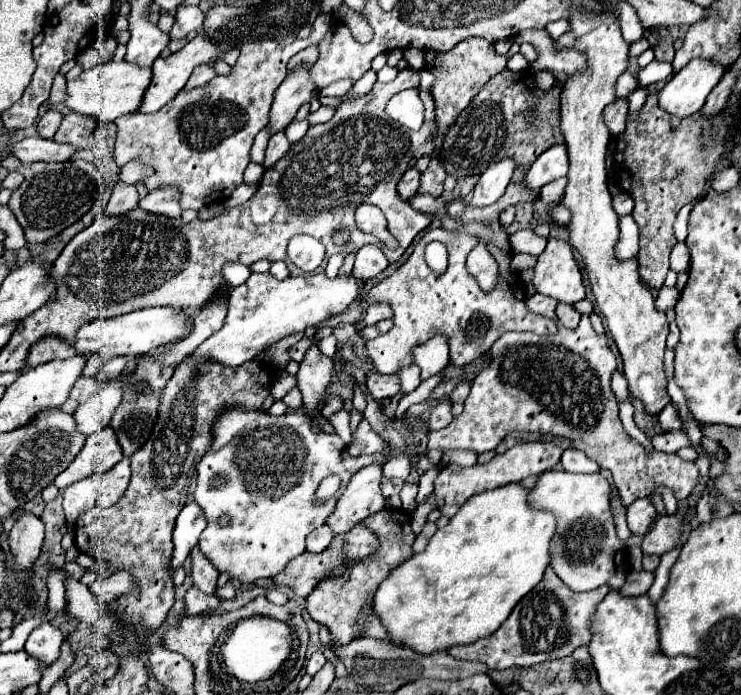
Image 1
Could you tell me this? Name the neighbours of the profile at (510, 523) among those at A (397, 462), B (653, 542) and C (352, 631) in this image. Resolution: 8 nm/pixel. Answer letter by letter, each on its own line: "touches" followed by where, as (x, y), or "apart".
A: apart
B: apart
C: touches (389, 575)

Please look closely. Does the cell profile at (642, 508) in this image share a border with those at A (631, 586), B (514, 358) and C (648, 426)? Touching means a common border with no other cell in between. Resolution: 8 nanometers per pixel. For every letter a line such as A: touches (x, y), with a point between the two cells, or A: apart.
A: apart
B: touches (637, 498)
C: apart

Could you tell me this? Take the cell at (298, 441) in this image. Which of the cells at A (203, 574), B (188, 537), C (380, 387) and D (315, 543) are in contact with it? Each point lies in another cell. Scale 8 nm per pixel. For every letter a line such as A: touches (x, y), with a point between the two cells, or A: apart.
A: touches (208, 559)
B: touches (204, 515)
C: apart
D: touches (309, 533)

